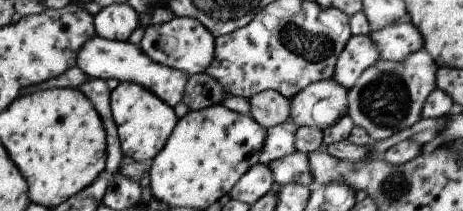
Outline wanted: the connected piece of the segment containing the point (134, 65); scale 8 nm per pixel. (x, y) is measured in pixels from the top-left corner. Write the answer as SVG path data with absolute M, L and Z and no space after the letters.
M92 35L88 41L84 41L76 51L75 66L87 77L95 79L116 79L118 82L140 83L144 85L153 95L156 95L164 104L170 108L180 102L187 83L186 75L178 72L172 67L162 66L148 59L137 47L128 42L106 40L98 35Z

